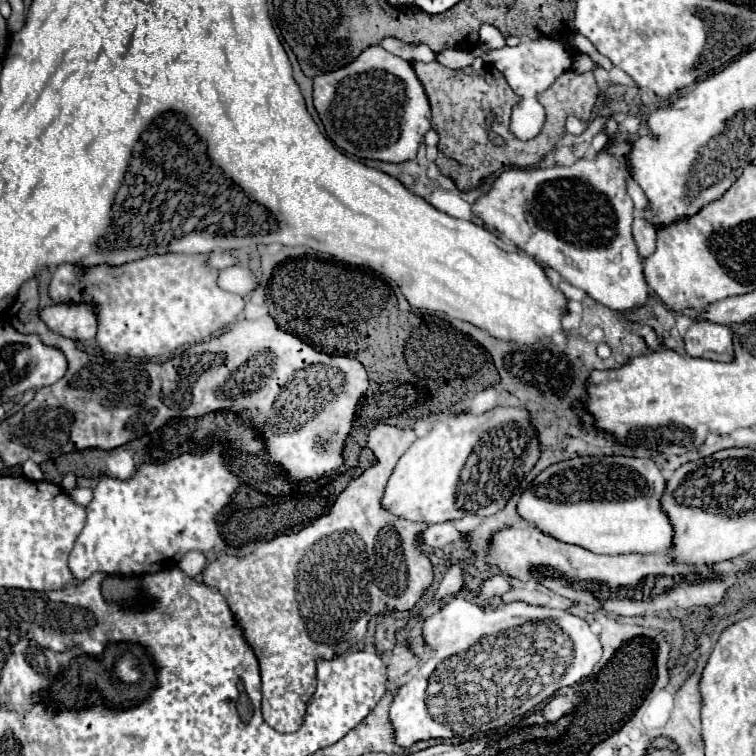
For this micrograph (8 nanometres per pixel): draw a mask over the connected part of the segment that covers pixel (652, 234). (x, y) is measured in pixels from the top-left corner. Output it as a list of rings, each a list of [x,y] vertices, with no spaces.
[[[636,216],[634,224],[632,224],[632,234],[634,234],[636,246],[638,246],[638,254],[642,258],[650,256],[654,252],[654,244],[656,244],[656,228],[650,226],[644,218]]]

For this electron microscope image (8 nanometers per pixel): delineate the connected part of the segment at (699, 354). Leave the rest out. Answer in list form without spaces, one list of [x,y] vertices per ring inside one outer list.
[[[692,322],[684,336],[686,352],[694,358],[730,362],[734,360],[732,332],[728,326],[714,322]]]

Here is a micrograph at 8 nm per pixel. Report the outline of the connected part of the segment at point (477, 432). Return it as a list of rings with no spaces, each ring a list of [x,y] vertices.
[[[494,408],[480,416],[448,412],[446,416],[438,418],[434,428],[424,438],[418,438],[398,460],[386,484],[380,504],[394,516],[400,516],[410,522],[424,522],[424,524],[458,520],[466,514],[492,516],[500,508],[504,508],[510,494],[520,484],[522,476],[536,464],[538,456],[540,456],[538,438],[534,434],[534,428],[528,424],[526,410]]]

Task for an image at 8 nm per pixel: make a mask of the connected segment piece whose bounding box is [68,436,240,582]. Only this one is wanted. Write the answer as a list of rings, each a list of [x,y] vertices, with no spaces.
[[[210,436],[206,438],[204,450],[180,454],[162,466],[140,464],[134,476],[128,480],[102,476],[98,486],[94,488],[92,502],[86,506],[88,510],[86,526],[76,538],[76,544],[68,558],[72,574],[82,582],[90,578],[94,572],[142,576],[150,572],[160,572],[164,570],[164,566],[174,566],[180,560],[180,556],[184,556],[190,550],[210,552],[222,538],[216,516],[232,502],[240,486],[238,476],[228,468],[226,456],[228,456],[228,442]]]

